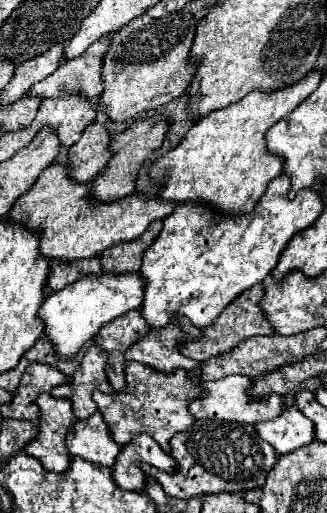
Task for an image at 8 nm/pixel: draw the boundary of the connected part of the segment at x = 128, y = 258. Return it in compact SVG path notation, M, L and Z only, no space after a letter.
M154 221L138 239L118 243L108 247L102 253L102 271L106 273L124 273L124 271L140 271L144 251L154 243L158 233L162 231L162 221Z

